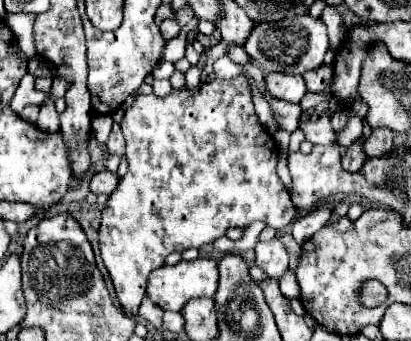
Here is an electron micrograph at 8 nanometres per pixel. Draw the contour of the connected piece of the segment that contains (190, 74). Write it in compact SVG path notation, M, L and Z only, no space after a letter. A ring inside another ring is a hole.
M206 46L204 52L200 54L200 62L194 64L194 66L190 66L190 70L186 72L186 86L188 86L190 90L196 90L196 88L200 86L200 74L202 74L202 70L204 70L204 66L206 66L206 58L208 58L208 50L210 50L210 48L212 48L212 46Z

